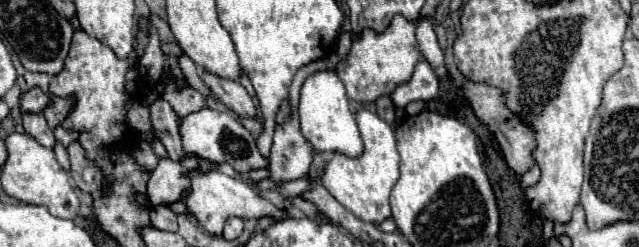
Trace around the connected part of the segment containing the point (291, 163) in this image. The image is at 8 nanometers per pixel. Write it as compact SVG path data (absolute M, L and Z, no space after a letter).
M342 34L340 40L338 40L336 52L332 52L330 56L320 58L316 62L310 62L310 64L306 64L304 68L300 68L296 72L296 76L292 80L292 86L290 86L290 118L282 126L276 126L276 132L274 132L274 144L272 144L272 152L270 152L270 178L272 180L286 182L286 180L296 180L296 178L302 178L302 176L308 174L308 168L310 168L312 156L314 156L314 148L312 148L312 144L300 132L300 122L298 122L298 90L300 90L302 82L306 80L306 76L314 74L316 70L334 70L336 64L340 60L344 60L344 56L348 56L350 44L352 44L350 34Z

